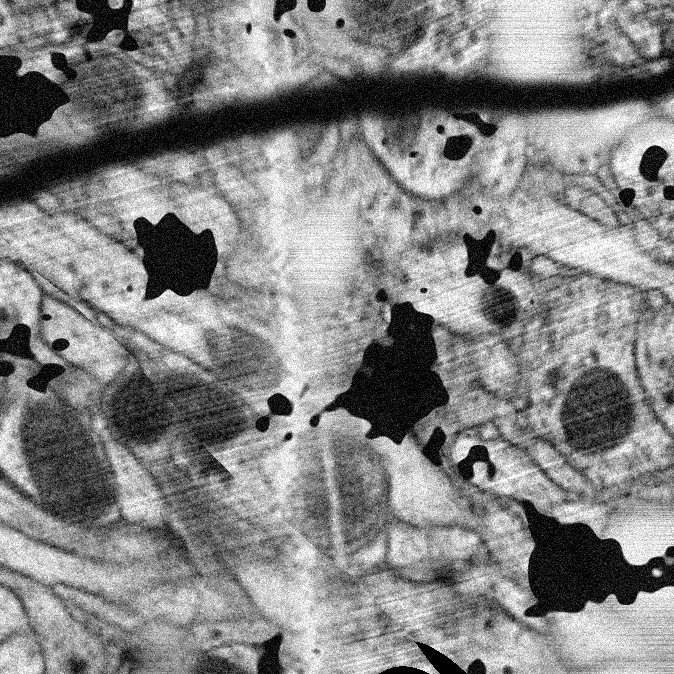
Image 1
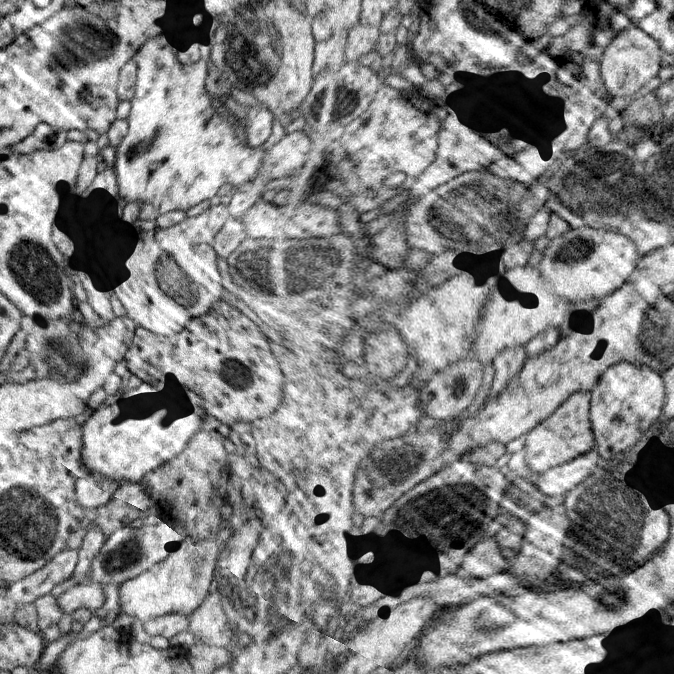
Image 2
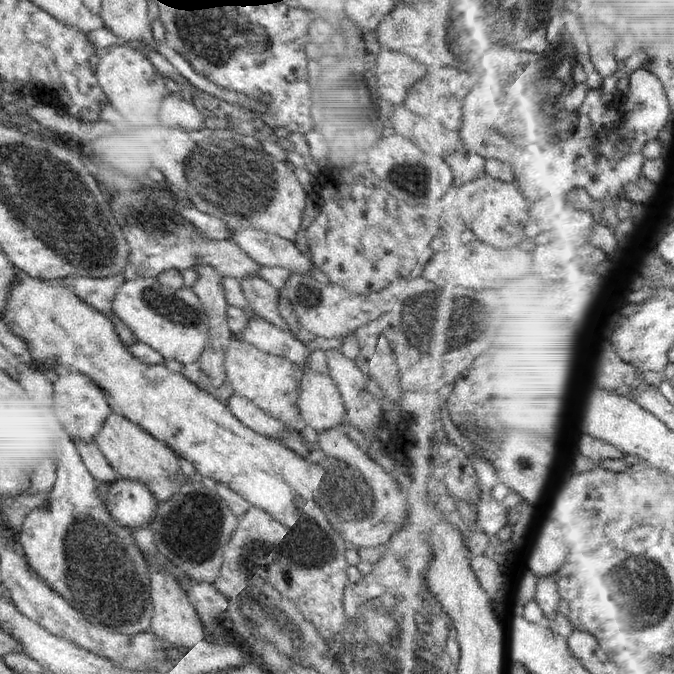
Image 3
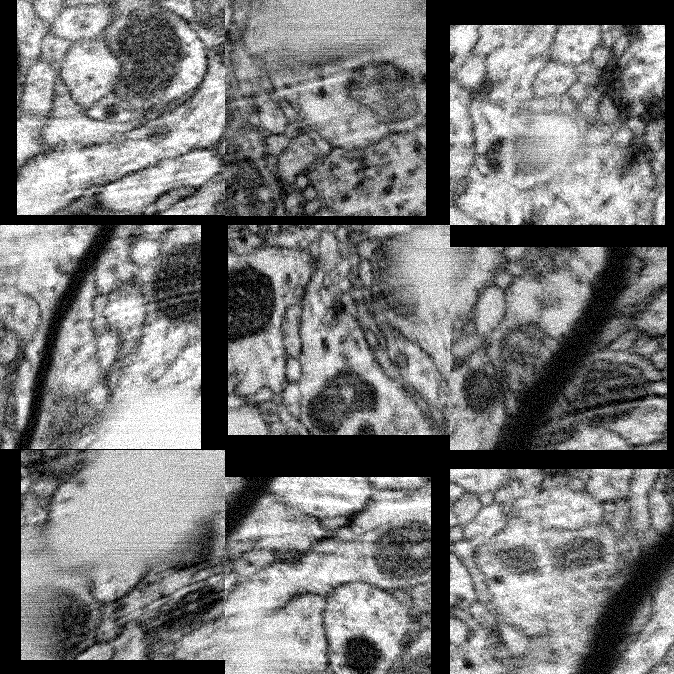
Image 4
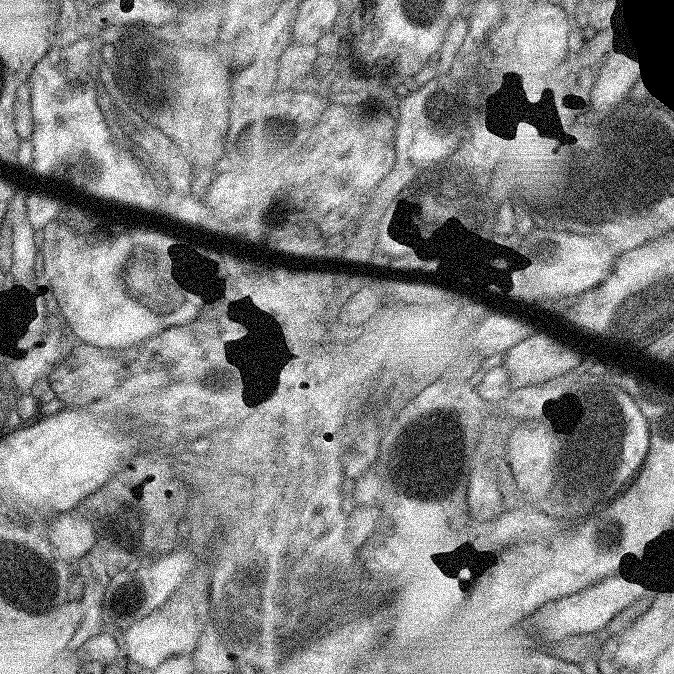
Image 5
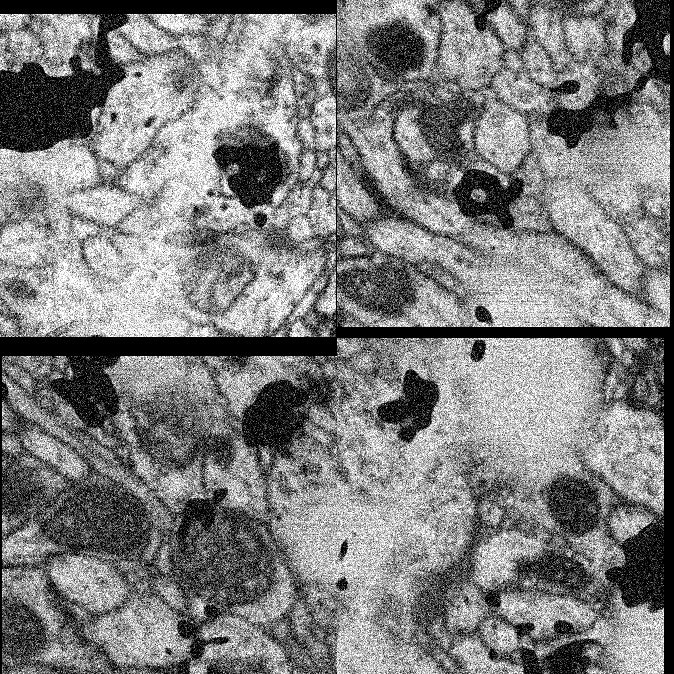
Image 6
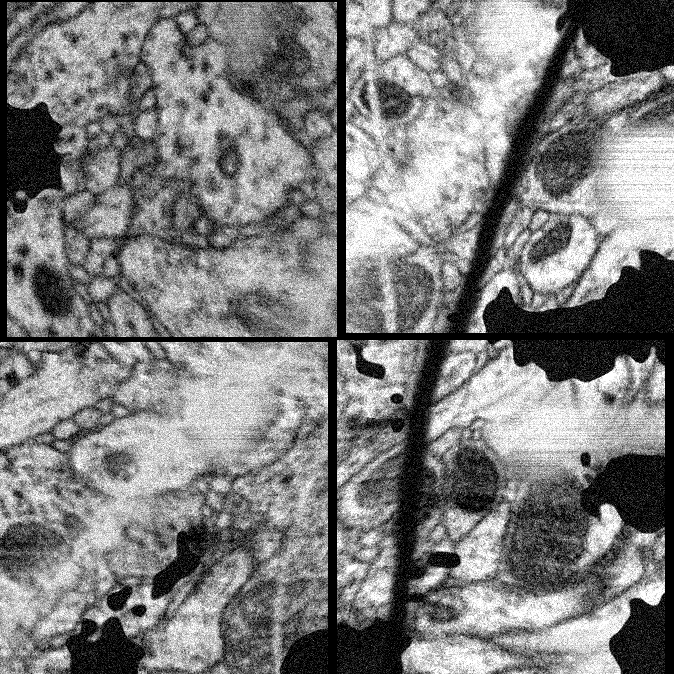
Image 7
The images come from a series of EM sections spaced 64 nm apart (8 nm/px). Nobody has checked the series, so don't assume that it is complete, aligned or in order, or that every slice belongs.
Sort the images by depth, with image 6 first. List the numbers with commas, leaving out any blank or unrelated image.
6, 4, 5, 2, 7, 1, 3

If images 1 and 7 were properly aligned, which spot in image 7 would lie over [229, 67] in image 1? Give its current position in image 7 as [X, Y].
[435, 100]

